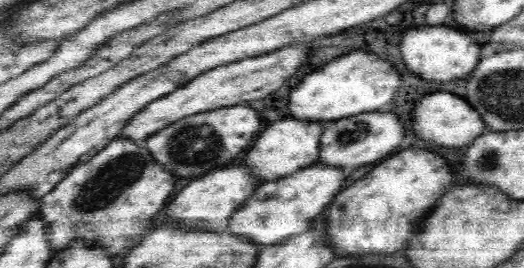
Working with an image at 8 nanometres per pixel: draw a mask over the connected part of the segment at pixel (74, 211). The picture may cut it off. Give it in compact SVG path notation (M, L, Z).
M116 138L109 141L109 143L102 149L98 154L95 154L88 162L85 162L83 165L76 166L75 169L72 169L66 178L53 188L52 193L46 194L41 198L42 204L39 206L39 215L41 219L45 221L46 235L48 235L48 244L51 245L51 248L54 249L54 252L58 252L60 249L66 248L70 241L84 239L88 246L103 246L103 248L108 248L116 238L129 238L133 242L136 242L139 238L134 238L136 234L140 234L142 230L150 228L150 222L156 213L164 211L166 205L170 202L172 194L174 194L174 185L176 184L176 178L164 170L160 163L152 157L152 153L141 143L132 142L127 138Z

